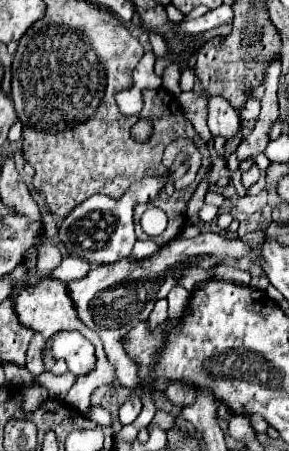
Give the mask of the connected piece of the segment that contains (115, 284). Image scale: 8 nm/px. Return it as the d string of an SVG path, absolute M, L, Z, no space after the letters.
M202 233L194 239L178 237L178 239L170 241L168 245L164 245L154 255L148 255L142 259L128 255L112 265L92 267L84 279L68 283L70 293L74 297L74 305L78 309L78 317L82 317L82 321L92 331L96 331L100 335L100 339L104 343L106 357L116 371L116 379L124 387L136 389L138 375L136 375L134 365L130 365L130 359L126 357L120 341L134 325L138 325L138 321L146 319L152 313L154 303L158 299L162 299L170 293L170 289L180 281L182 271L186 271L190 267L210 271L210 269L218 267L224 259L240 259L244 255L250 255L252 249L254 247L250 243L244 243L238 237L226 237L220 233Z

